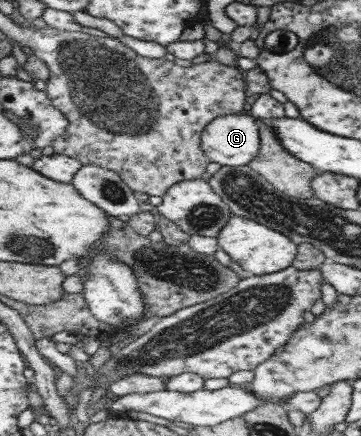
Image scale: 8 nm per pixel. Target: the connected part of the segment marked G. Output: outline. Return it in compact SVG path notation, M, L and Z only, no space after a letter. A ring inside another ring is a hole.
M244 114L212 120L203 132L204 153L221 166L244 166L260 154L258 120Z

